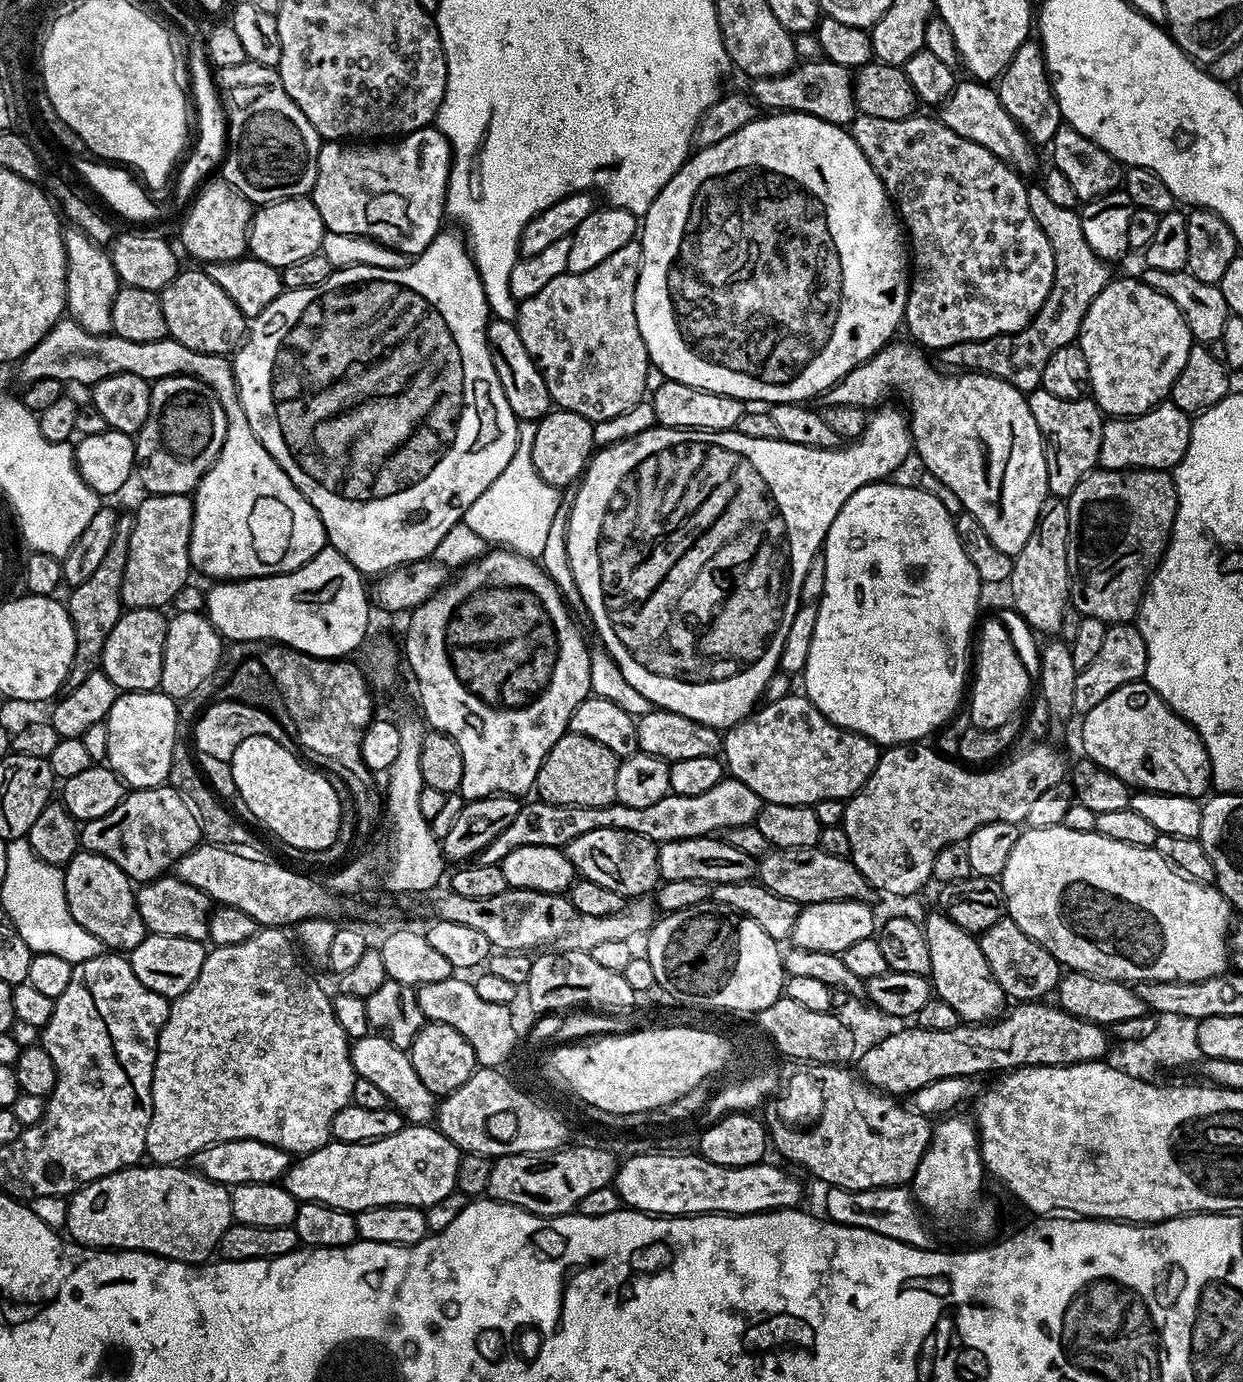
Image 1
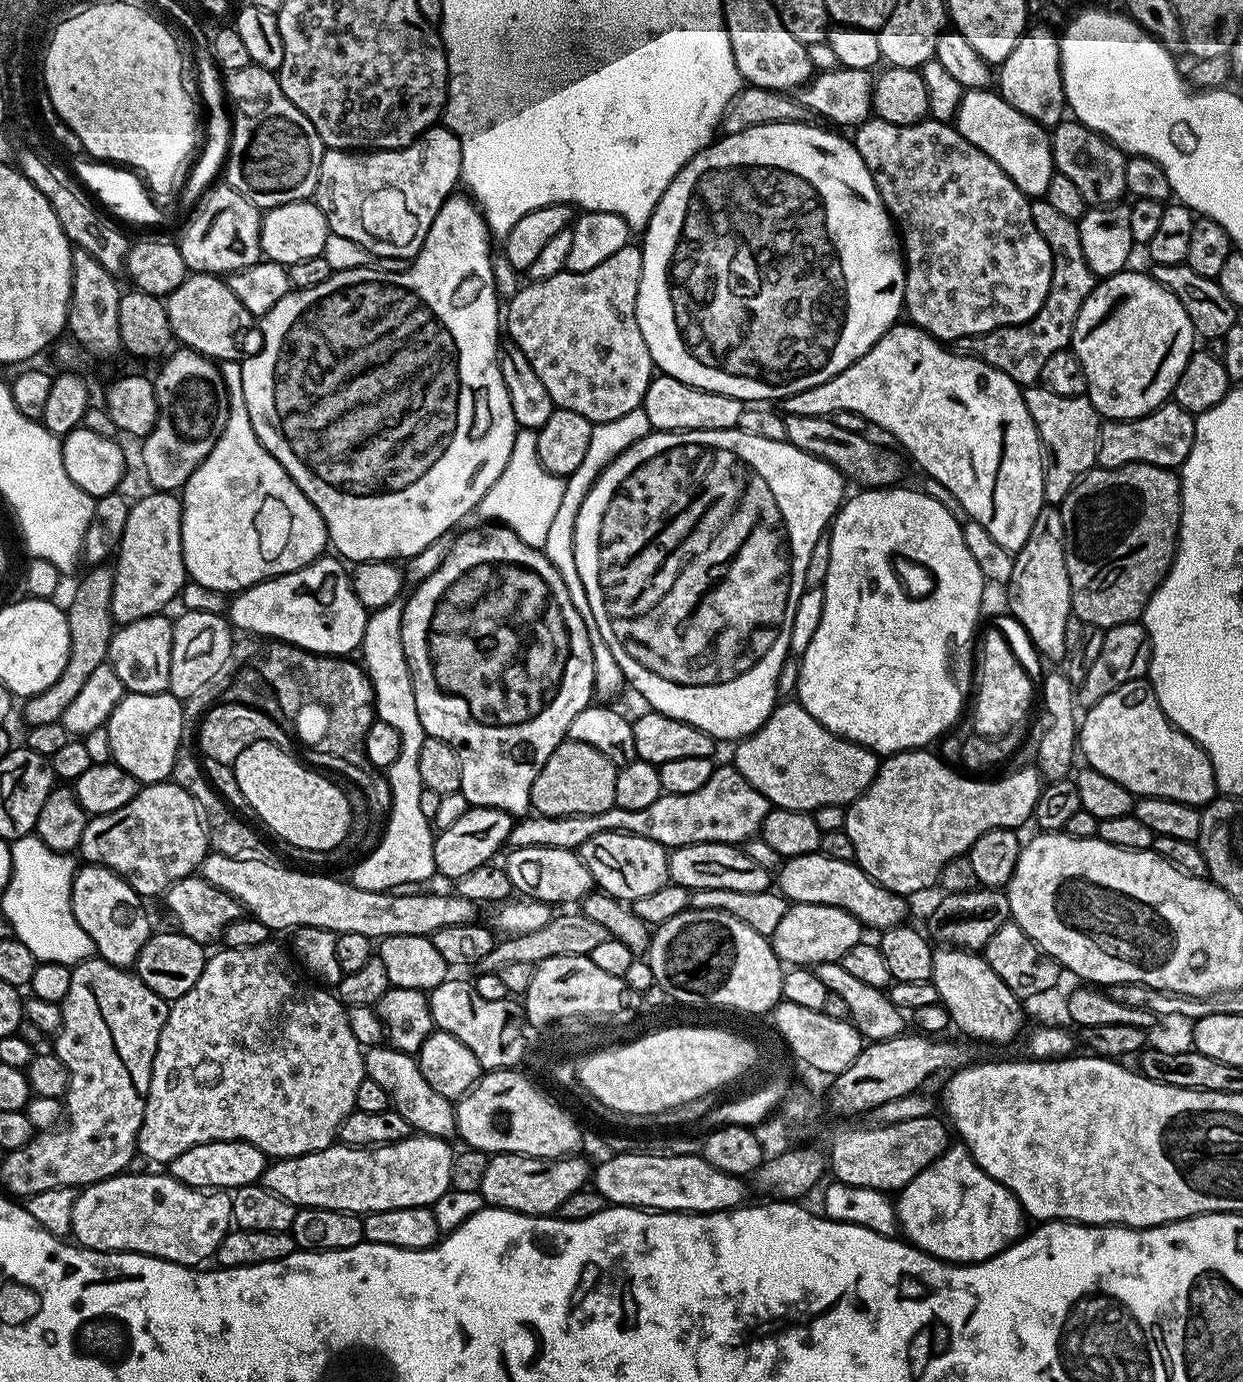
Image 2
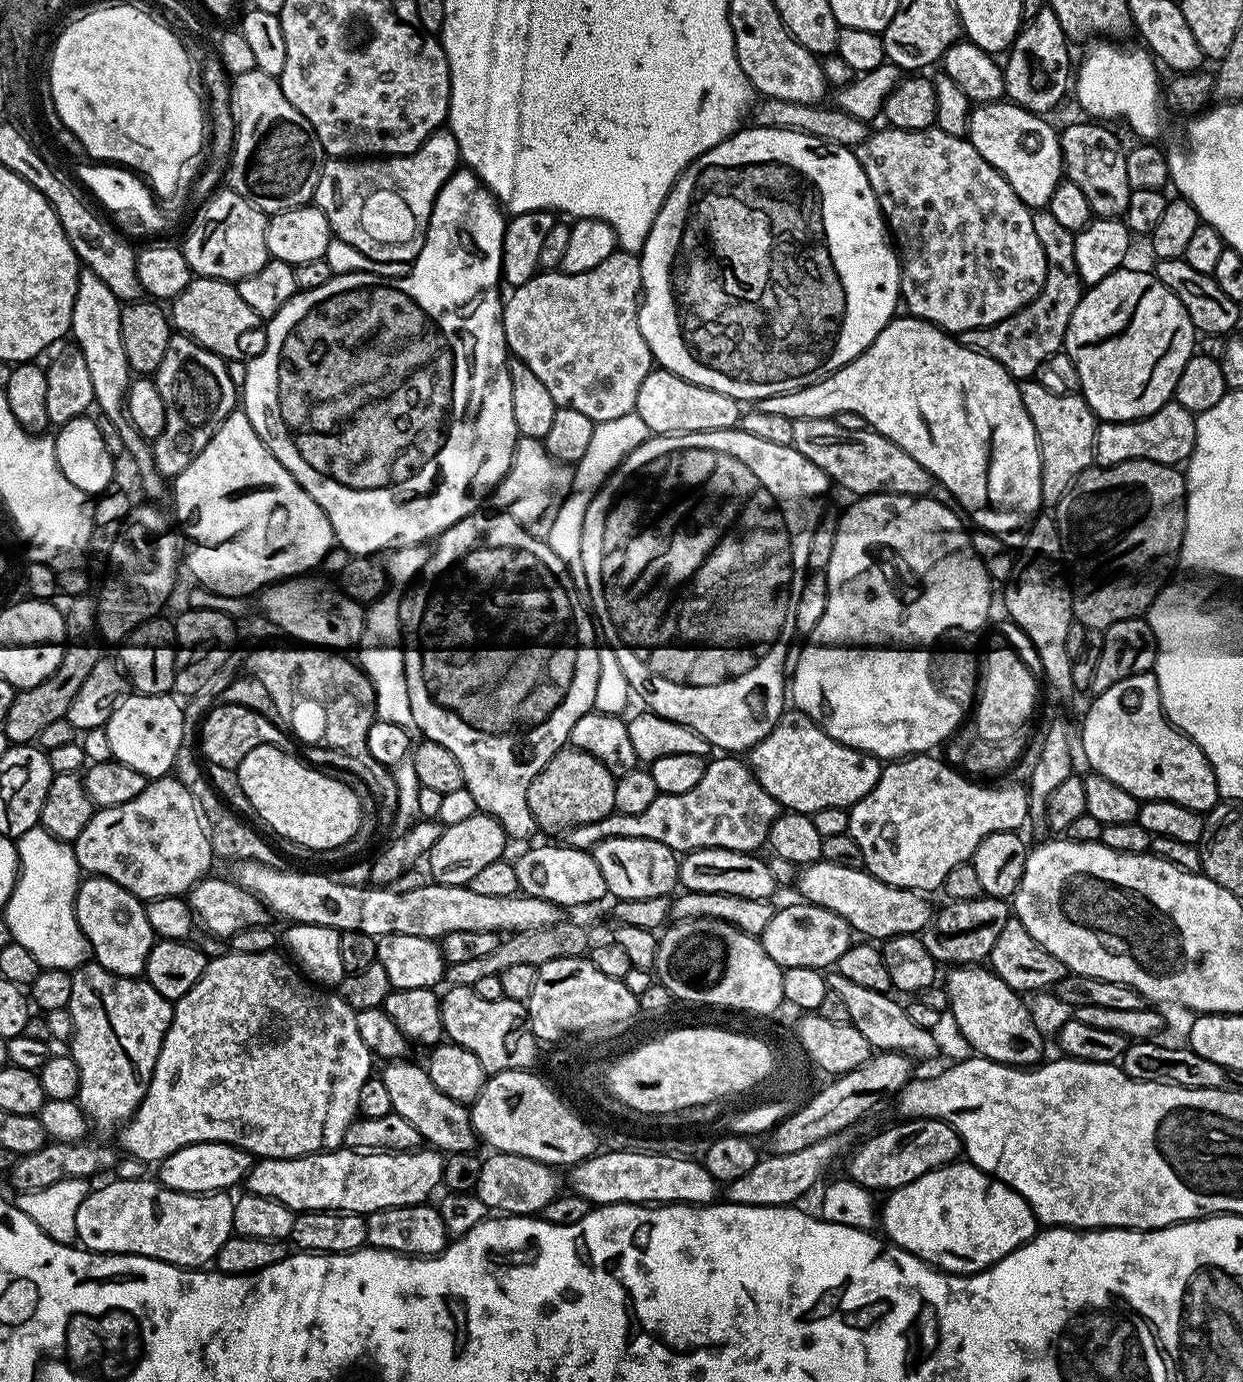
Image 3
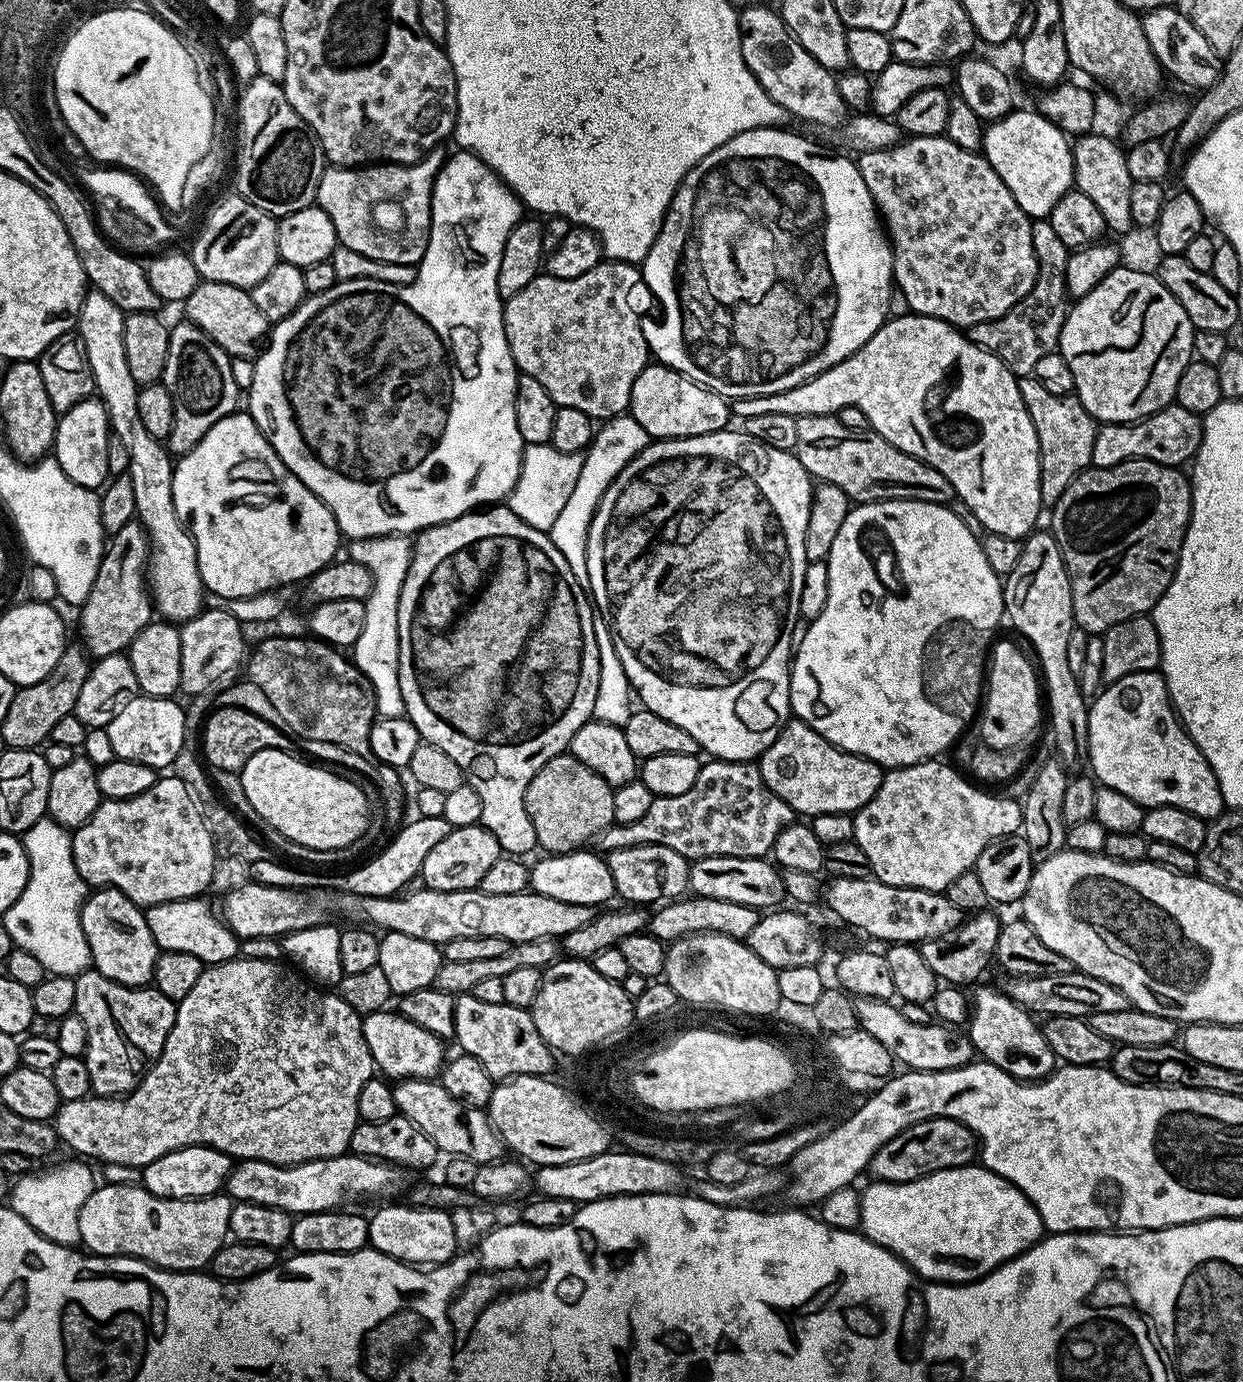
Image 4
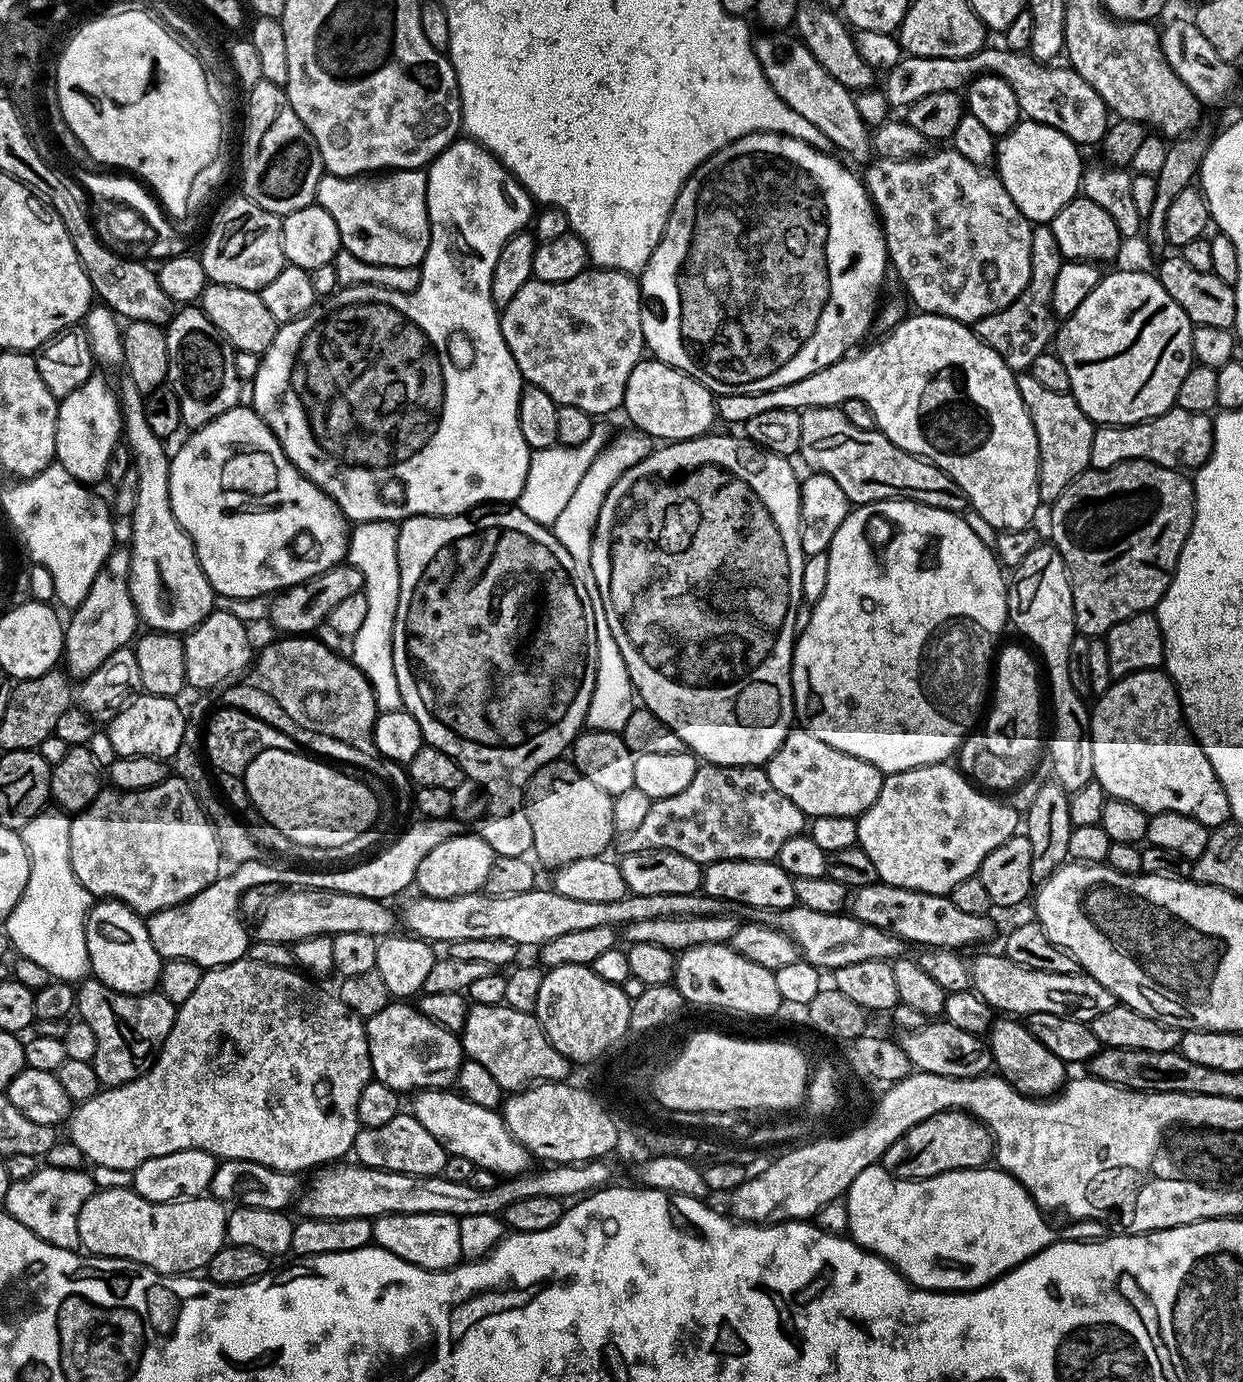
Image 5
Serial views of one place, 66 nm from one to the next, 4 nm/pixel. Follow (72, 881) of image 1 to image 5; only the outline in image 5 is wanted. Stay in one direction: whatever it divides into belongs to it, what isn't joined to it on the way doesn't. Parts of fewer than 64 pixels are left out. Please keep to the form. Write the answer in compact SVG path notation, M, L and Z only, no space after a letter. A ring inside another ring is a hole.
M97 899L88 909L84 933L91 975L110 986L110 990L141 996L159 985L162 961L158 950L154 950L154 942L150 942L145 917L139 912L126 907L121 900Z

